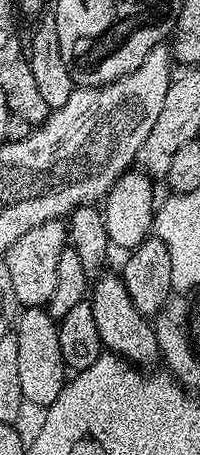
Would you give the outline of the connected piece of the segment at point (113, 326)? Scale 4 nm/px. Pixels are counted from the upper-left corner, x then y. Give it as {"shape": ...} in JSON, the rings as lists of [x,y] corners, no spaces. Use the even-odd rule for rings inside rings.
{"shape":[[[105,272],[92,283],[91,301],[95,312],[95,325],[99,328],[99,340],[108,353],[118,354],[126,362],[137,368],[149,368],[153,361],[158,361],[161,349],[153,331],[153,323],[141,314],[127,292],[120,273]]]}

